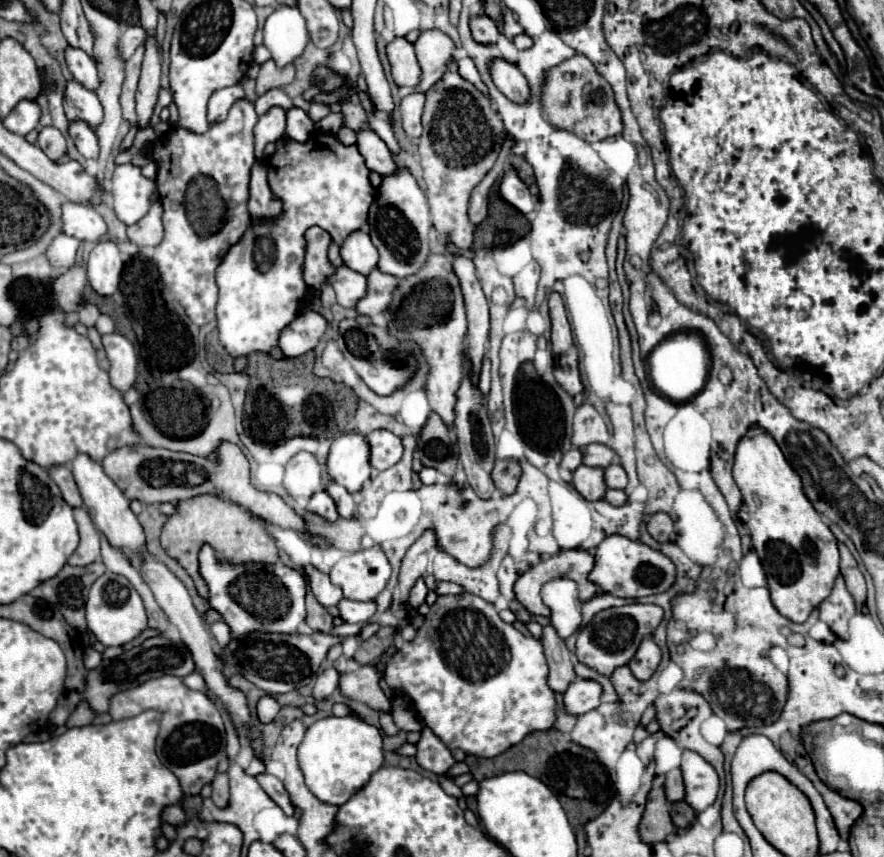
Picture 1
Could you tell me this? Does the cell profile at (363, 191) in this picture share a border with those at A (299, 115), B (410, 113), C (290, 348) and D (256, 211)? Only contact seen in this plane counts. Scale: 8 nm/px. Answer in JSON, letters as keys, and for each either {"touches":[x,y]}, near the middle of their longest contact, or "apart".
{"A":{"touches":[300,140]},"B":"apart","C":{"touches":[288,326]},"D":{"touches":[272,194]}}

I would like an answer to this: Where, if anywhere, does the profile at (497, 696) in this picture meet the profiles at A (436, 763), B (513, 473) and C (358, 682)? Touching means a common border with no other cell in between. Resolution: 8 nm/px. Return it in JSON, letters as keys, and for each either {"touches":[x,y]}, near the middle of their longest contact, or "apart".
{"A":{"touches":[438,737]},"B":"apart","C":{"touches":[391,658]}}

